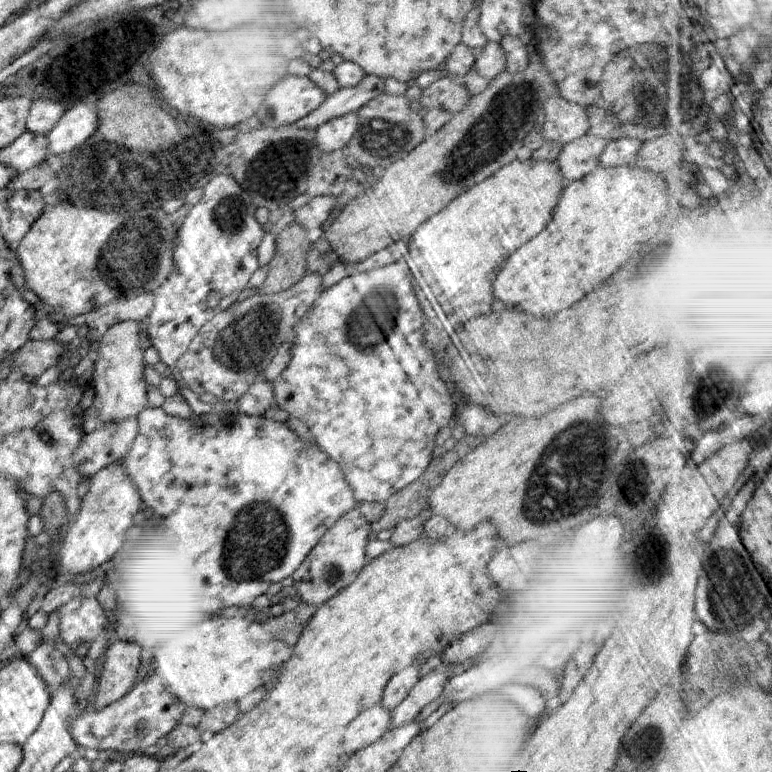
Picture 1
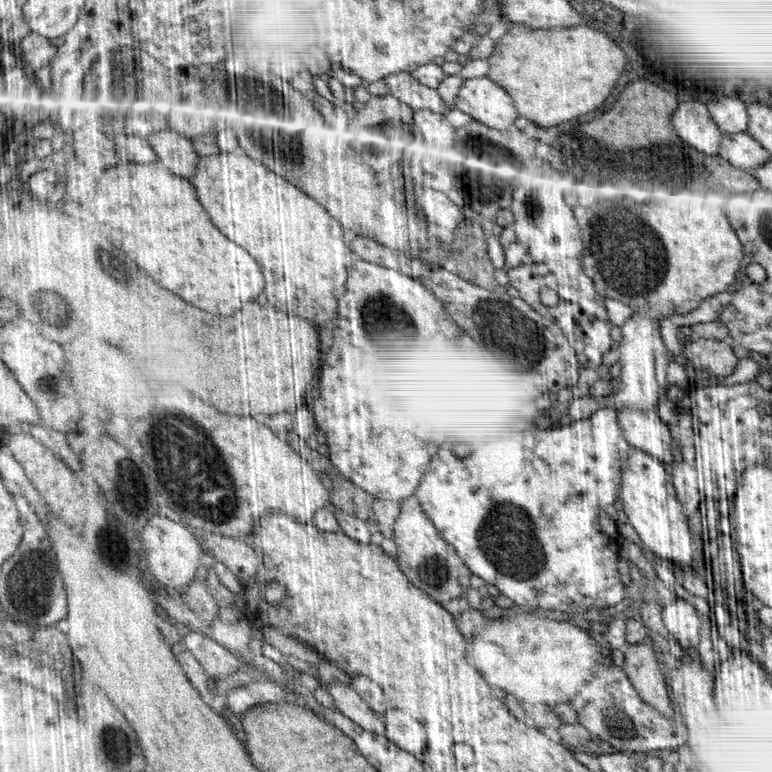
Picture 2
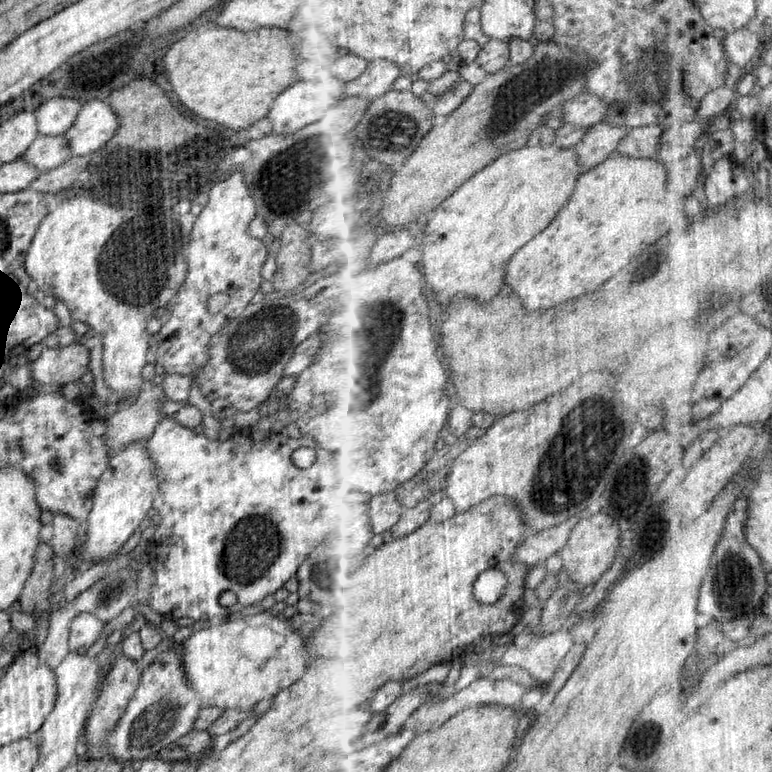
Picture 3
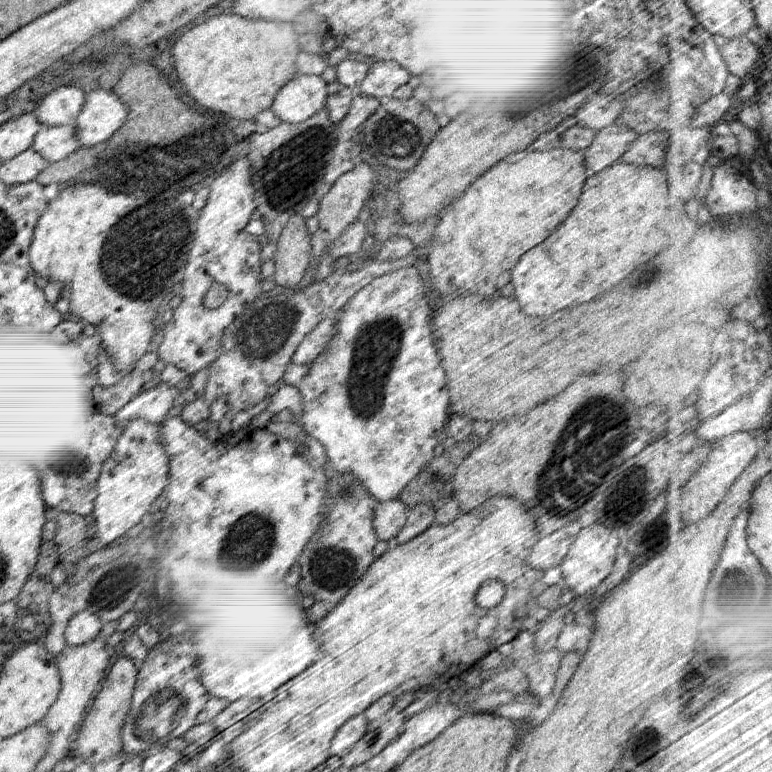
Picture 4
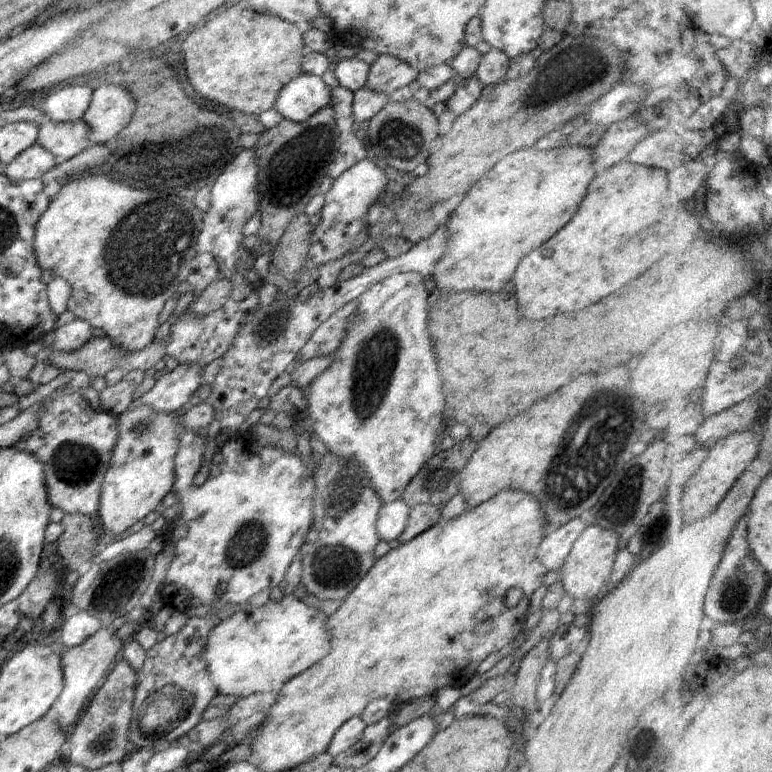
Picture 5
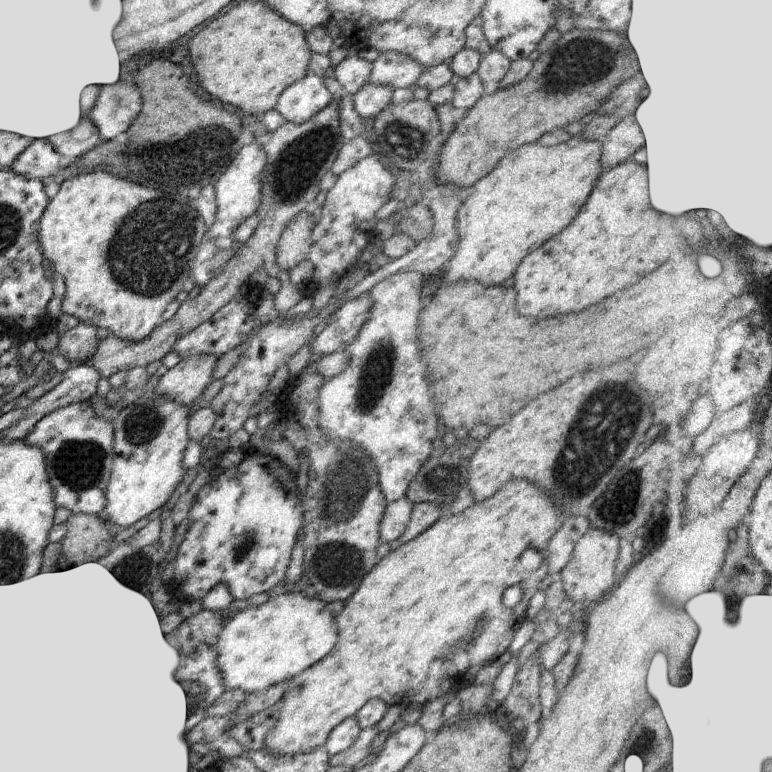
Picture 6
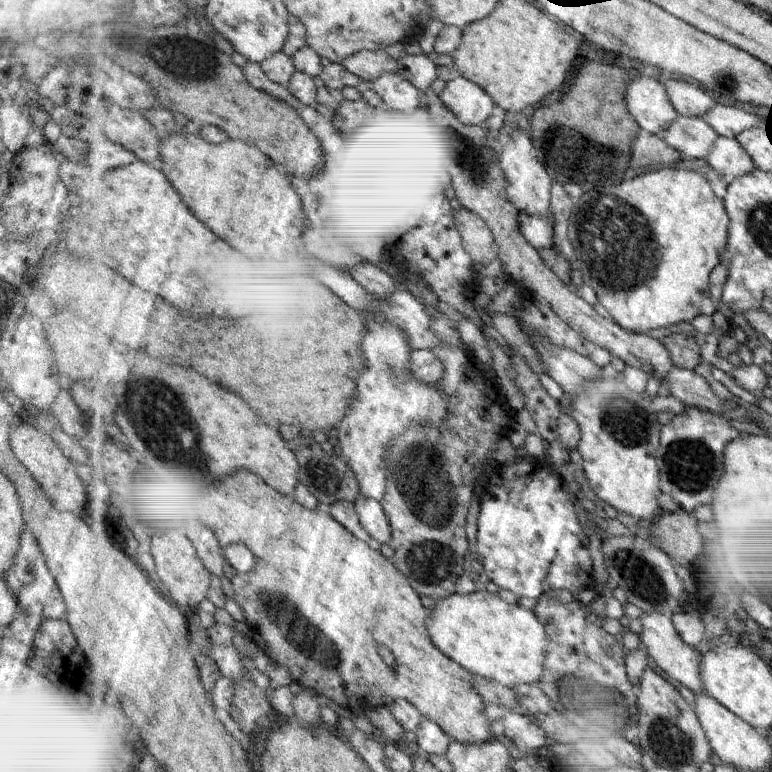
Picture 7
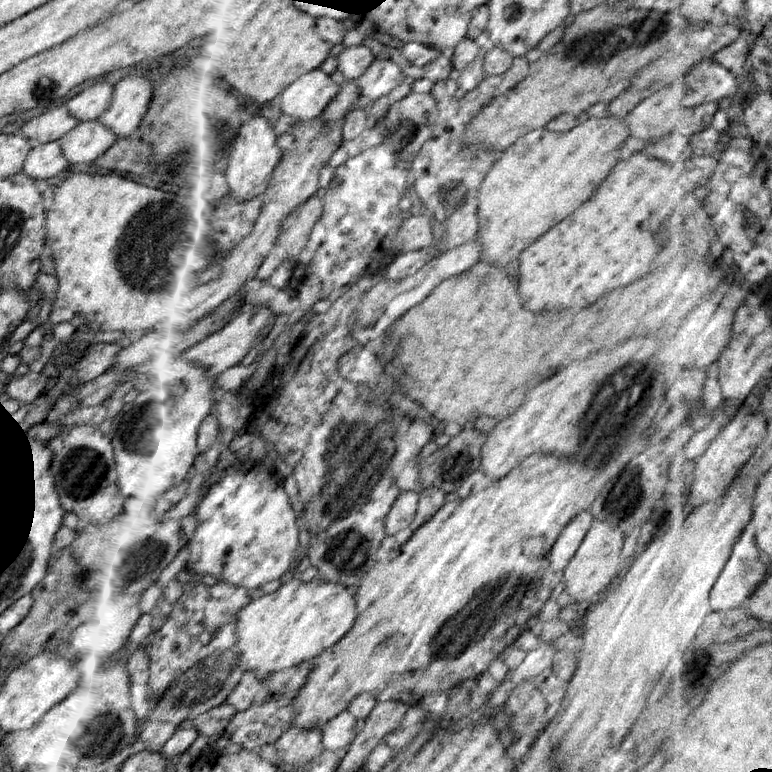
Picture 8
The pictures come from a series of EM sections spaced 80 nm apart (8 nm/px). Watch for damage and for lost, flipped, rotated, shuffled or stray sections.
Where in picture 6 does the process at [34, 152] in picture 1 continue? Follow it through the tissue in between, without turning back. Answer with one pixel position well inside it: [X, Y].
[73, 137]

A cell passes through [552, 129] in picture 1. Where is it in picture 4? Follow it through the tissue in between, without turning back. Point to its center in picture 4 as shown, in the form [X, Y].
[601, 111]

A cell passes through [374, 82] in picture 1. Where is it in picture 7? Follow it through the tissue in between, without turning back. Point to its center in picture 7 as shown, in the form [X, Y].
[368, 65]

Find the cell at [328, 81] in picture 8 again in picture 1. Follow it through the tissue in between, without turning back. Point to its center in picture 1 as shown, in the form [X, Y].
[295, 97]

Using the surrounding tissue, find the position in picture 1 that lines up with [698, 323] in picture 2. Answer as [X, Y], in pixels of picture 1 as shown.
[65, 324]

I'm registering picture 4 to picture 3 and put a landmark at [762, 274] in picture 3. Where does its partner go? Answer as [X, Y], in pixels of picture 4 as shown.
[763, 280]

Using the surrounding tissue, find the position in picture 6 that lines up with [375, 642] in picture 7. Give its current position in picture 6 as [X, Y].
[396, 642]

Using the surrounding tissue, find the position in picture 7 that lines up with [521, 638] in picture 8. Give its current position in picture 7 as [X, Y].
[252, 646]

